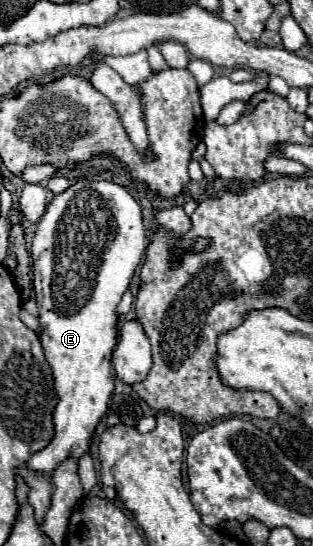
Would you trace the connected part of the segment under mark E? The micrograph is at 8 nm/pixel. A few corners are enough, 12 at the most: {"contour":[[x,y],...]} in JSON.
{"contour":[[115,182],[53,196],[33,238],[59,404],[27,466],[89,450],[113,392],[115,306],[145,254]]}

